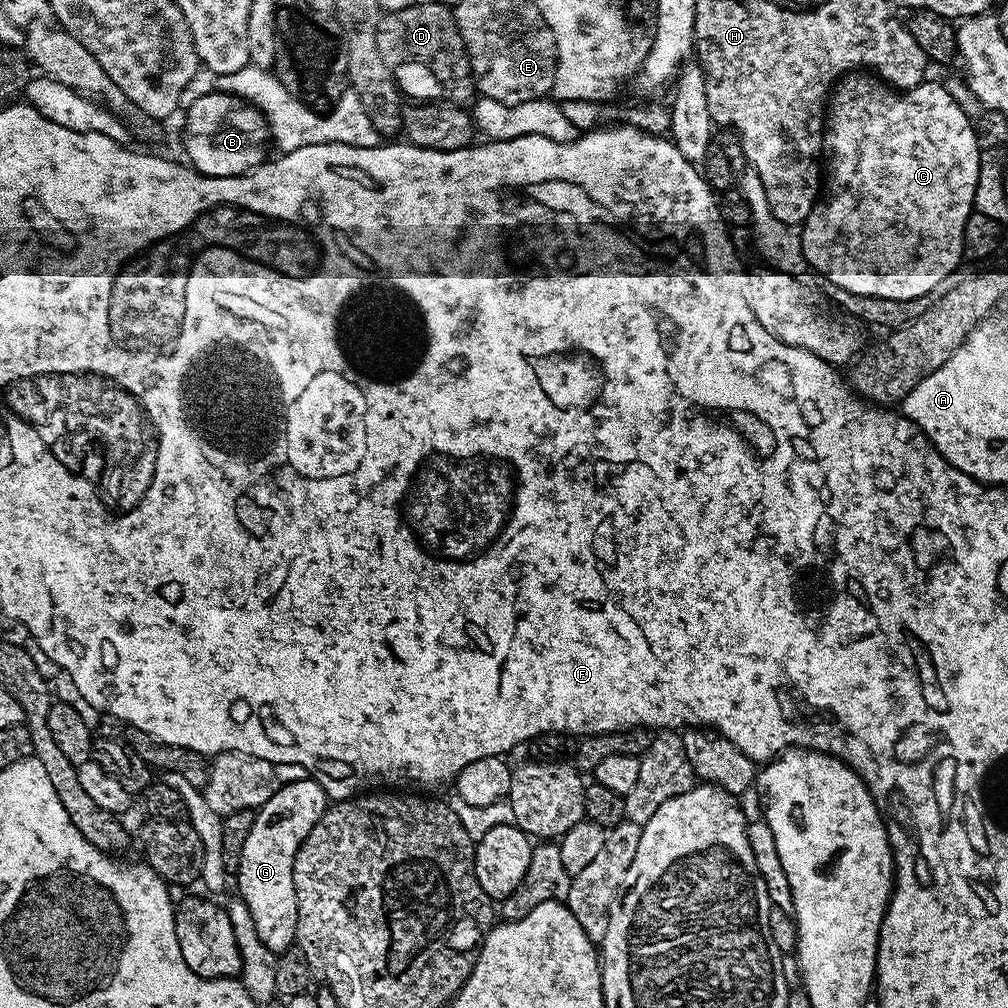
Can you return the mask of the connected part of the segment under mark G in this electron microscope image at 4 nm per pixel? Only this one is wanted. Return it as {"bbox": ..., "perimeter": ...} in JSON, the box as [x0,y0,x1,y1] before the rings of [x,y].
{"bbox":[238,778,329,954],"perimeter":[[[309,778],[277,787],[273,796],[256,812],[256,821],[250,830],[250,838],[246,838],[240,859],[238,896],[250,910],[250,918],[254,918],[254,930],[258,930],[258,938],[266,942],[271,952],[279,954],[295,945],[298,902],[292,873],[294,858],[306,834],[310,834],[329,803],[324,787]]]}

